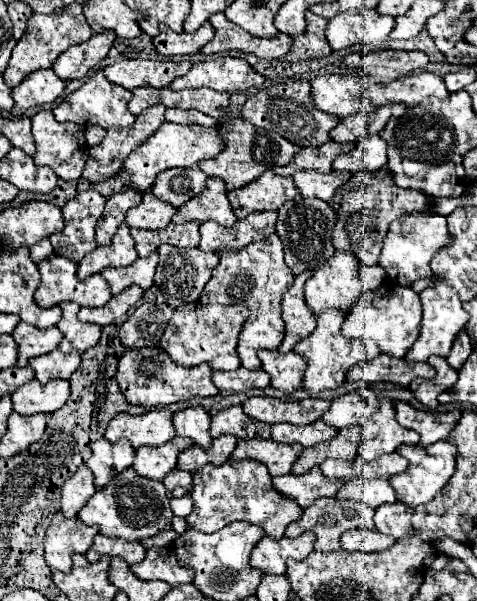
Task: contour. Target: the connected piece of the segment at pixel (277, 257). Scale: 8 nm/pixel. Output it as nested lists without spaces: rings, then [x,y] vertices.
[[[272,234],[268,240],[250,244],[244,252],[240,252],[240,256],[228,256],[228,252],[220,256],[220,264],[214,268],[212,280],[204,288],[199,302],[202,305],[214,303],[230,305],[243,301],[252,308],[252,316],[248,320],[250,324],[244,324],[236,348],[240,356],[240,364],[246,370],[260,370],[260,360],[256,356],[258,350],[276,350],[282,344],[284,320],[282,320],[280,302],[284,292],[292,286],[292,282],[294,282],[294,274],[284,262],[282,242],[276,234]]]

